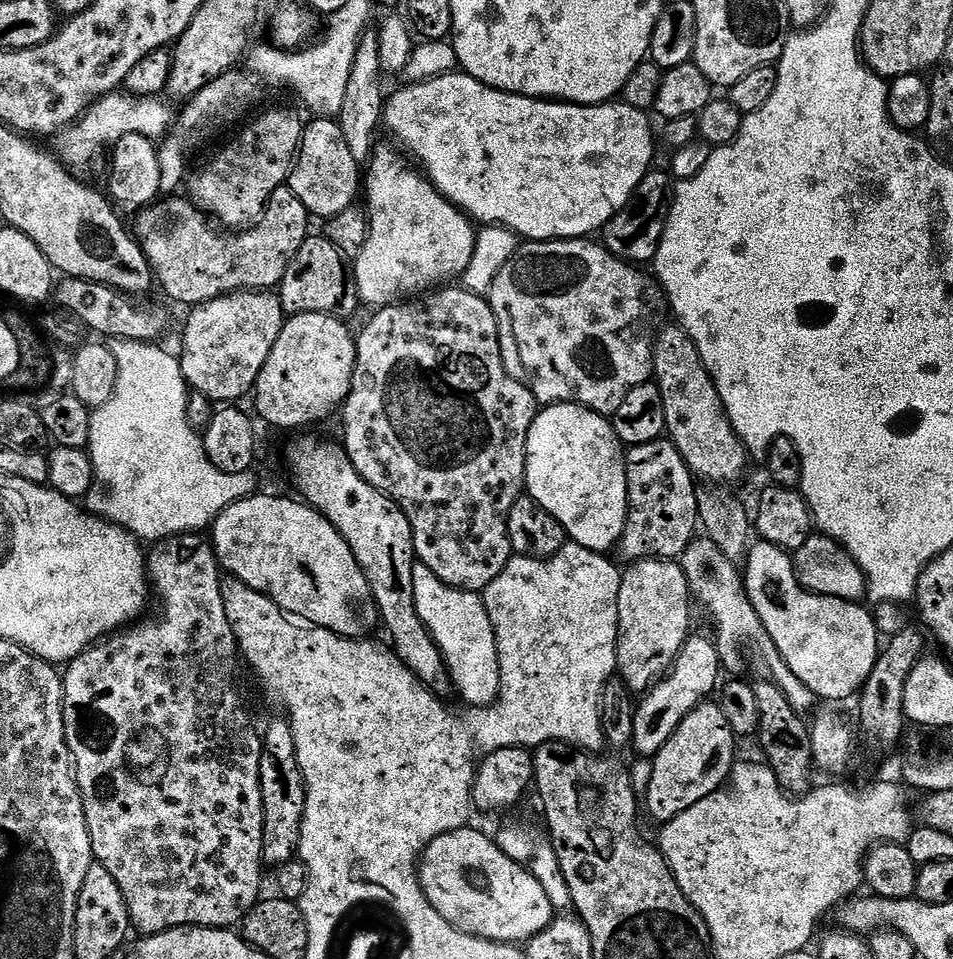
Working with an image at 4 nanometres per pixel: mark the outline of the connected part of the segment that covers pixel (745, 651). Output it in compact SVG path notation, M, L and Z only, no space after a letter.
M703 534L693 537L686 550L678 558L683 573L686 574L691 592L690 616L692 624L702 622L712 625L716 634L716 650L721 669L731 677L746 676L750 667L758 672L771 673L774 668L780 669L784 660L778 654L774 640L770 638L756 605L748 598L744 578L739 565L723 554L718 545Z

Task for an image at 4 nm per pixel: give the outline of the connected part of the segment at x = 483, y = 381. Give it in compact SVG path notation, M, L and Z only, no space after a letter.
M441 287L423 298L412 298L407 302L389 304L379 309L376 317L361 330L356 341L356 369L352 375L352 388L342 405L344 412L344 441L342 447L347 452L358 474L370 486L386 493L406 514L412 527L412 547L419 563L424 564L438 579L452 588L462 588L466 592L483 593L484 588L496 576L497 569L490 568L492 558L507 559L511 555L511 545L507 538L507 515L505 512L508 492L518 489L524 483L524 443L528 440L528 431L538 411L536 395L525 384L512 377L506 367L500 343L500 327L492 313L492 305L487 299L475 296L464 288Z

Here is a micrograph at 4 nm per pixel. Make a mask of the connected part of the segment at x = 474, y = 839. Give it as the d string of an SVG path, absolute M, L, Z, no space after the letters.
M462 828L434 837L418 860L424 896L432 903L435 915L444 923L451 924L457 932L479 936L481 940L527 942L553 923L554 907L546 896L540 876L533 874L525 865L511 860L499 843L495 839L492 841L487 834L484 830Z

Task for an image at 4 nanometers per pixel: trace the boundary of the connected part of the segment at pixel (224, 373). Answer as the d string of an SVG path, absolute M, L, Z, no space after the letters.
M243 291L234 292L230 296L220 296L217 300L210 301L210 306L205 304L195 305L191 309L192 312L188 316L188 321L184 324L184 353L179 353L178 359L180 362L180 372L185 375L185 380L188 383L188 387L193 393L198 394L201 392L204 396L209 396L212 400L220 400L216 402L236 402L240 395L244 391L251 389L256 382L256 374L259 372L261 365L264 363L265 353L267 353L270 347L270 341L276 334L280 331L280 325L284 323L286 319L286 313L279 303L275 299L274 301L270 298L271 295L264 294L261 295L259 291Z

